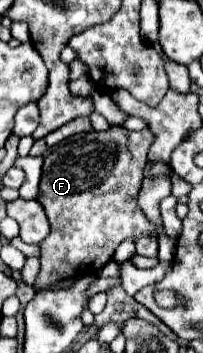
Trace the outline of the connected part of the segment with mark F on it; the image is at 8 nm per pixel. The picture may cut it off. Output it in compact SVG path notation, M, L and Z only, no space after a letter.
M111 127L107 133L97 133L97 131L89 131L85 135L81 135L79 139L67 139L63 141L61 145L57 145L53 151L49 151L45 155L45 163L43 163L43 175L41 175L41 183L39 183L39 195L37 195L37 201L43 205L45 213L47 213L47 219L51 223L51 233L45 237L45 241L39 245L41 247L41 273L37 275L37 281L35 287L37 291L41 289L47 289L49 285L55 285L59 281L65 281L65 279L77 279L79 275L91 275L91 271L99 271L107 261L113 259L113 253L117 249L117 245L123 241L123 239L129 239L129 237L161 237L165 235L165 229L163 225L155 225L153 221L149 221L145 217L145 213L139 209L137 205L137 197L139 197L139 189L141 189L141 181L143 181L143 173L141 169L145 167L145 161L147 161L147 151L149 151L149 143L143 143L143 135L139 135L139 131L125 131L123 127Z

